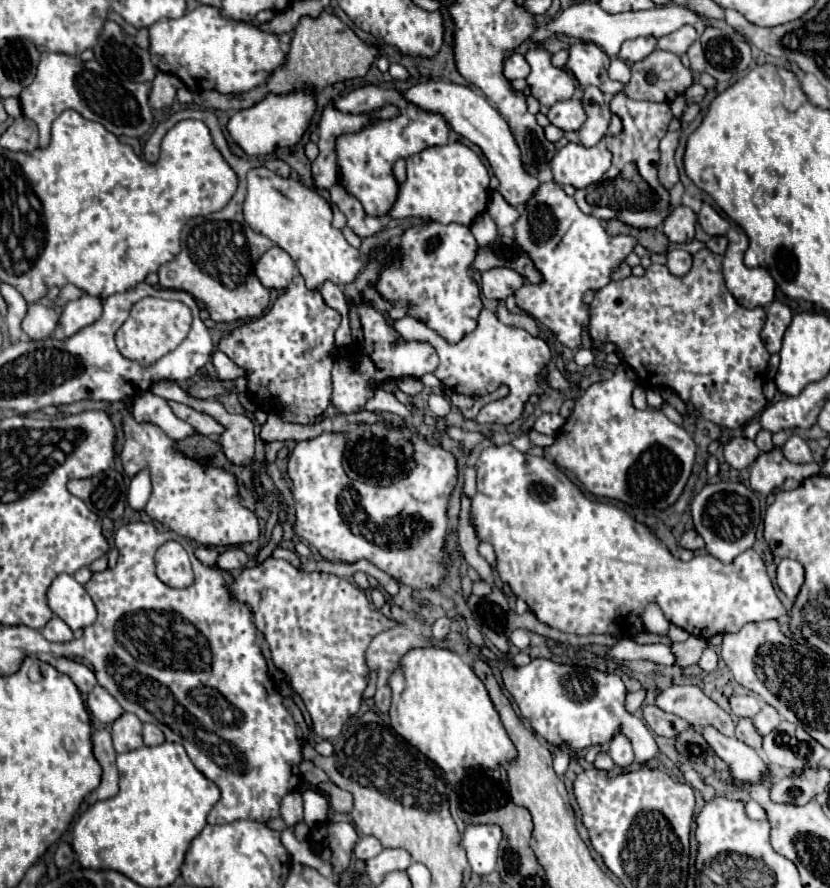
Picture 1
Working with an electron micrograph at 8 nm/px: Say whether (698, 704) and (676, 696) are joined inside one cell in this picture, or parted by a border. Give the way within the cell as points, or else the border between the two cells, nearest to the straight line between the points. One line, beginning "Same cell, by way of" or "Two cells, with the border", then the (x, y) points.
Same cell, by way of (693, 699)

